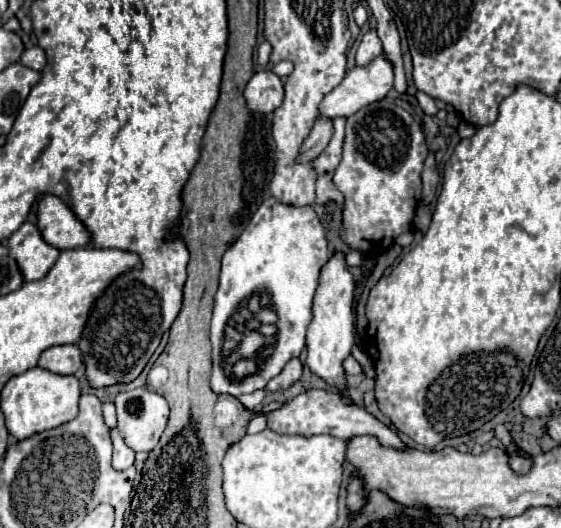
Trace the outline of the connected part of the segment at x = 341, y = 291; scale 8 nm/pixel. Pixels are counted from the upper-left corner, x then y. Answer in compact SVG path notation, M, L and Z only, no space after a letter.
M334 250L334 254L328 258L328 262L320 270L318 288L314 294L314 306L312 306L312 322L308 326L306 334L306 350L308 358L306 364L310 370L334 386L344 386L344 368L342 360L350 354L354 344L354 276L346 264L346 256L340 250Z

